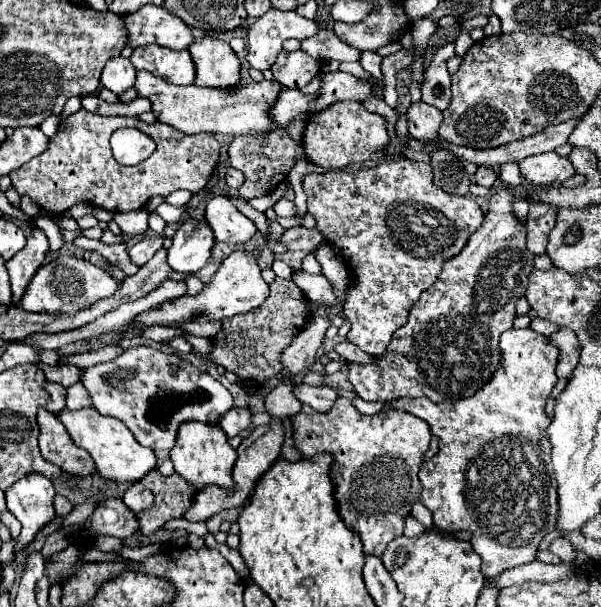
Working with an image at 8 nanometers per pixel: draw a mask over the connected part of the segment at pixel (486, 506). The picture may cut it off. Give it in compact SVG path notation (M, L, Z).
M510 328L500 336L500 350L500 370L496 370L492 380L472 398L442 404L436 404L430 398L400 398L390 402L390 408L406 410L426 420L432 434L440 438L440 452L428 458L420 470L420 502L434 514L436 528L444 528L446 532L468 530L474 534L470 542L482 558L482 574L486 578L494 578L508 568L536 560L538 544L556 528L558 516L558 482L550 462L552 444L546 432L550 418L544 414L546 400L558 382L554 374L558 348L532 328Z

